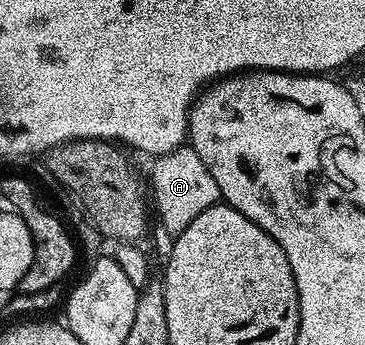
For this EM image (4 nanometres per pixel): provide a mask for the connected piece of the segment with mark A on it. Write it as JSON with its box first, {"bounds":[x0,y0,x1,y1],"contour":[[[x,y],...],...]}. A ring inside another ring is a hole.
{"bounds":[151,144,220,236],"contour":[[[184,144],[177,147],[172,154],[160,154],[152,162],[155,162],[151,166],[151,190],[155,193],[153,206],[154,209],[155,206],[159,209],[159,222],[168,230],[168,235],[174,236],[185,232],[185,228],[189,228],[189,224],[193,224],[193,220],[197,220],[197,216],[205,212],[205,208],[214,206],[220,201],[217,180],[209,176],[209,168],[205,168],[201,156],[197,156],[197,152],[191,149],[190,145]]]}

